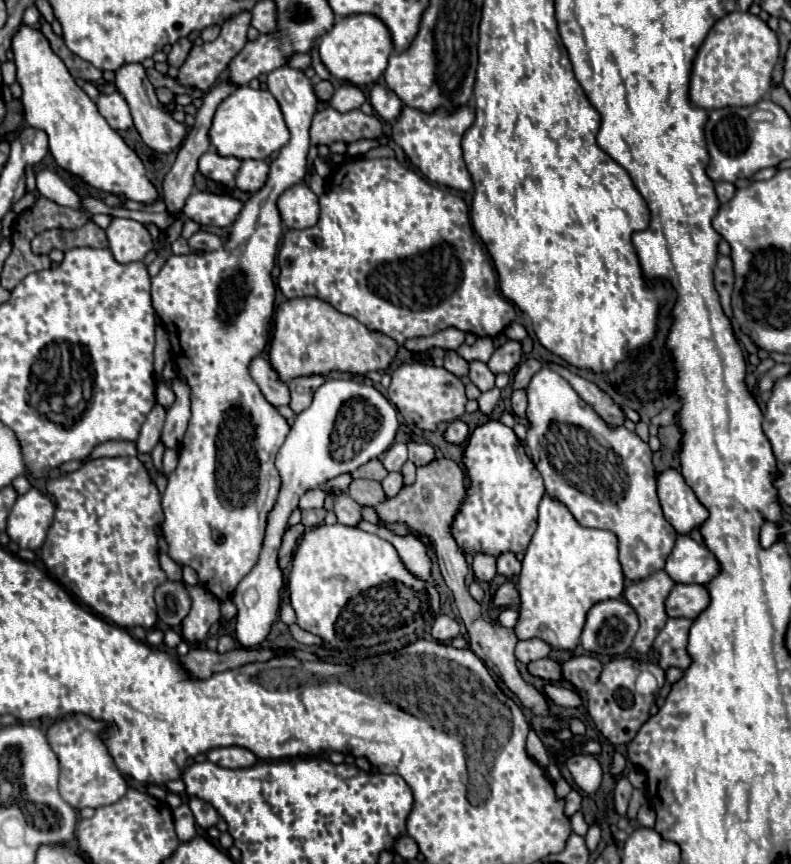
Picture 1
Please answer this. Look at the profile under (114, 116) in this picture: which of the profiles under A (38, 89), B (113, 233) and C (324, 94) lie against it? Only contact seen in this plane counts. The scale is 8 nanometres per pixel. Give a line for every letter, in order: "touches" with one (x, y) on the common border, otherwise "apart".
A: touches (103, 117)
B: apart
C: apart

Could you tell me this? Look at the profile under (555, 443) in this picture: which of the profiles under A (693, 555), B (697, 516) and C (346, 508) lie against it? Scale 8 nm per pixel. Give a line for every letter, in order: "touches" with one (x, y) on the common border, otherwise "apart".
A: touches (670, 552)
B: touches (661, 508)
C: apart

